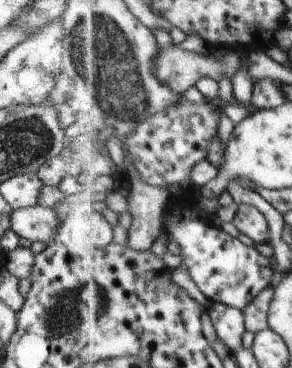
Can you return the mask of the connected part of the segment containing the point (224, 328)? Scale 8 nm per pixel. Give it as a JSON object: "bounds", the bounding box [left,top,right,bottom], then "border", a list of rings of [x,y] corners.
{"bounds":[209,303,248,352],"border":[[[218,303],[213,304],[209,311],[222,341],[232,352],[237,352],[243,347],[244,334],[248,332],[245,312],[241,308]]]}

